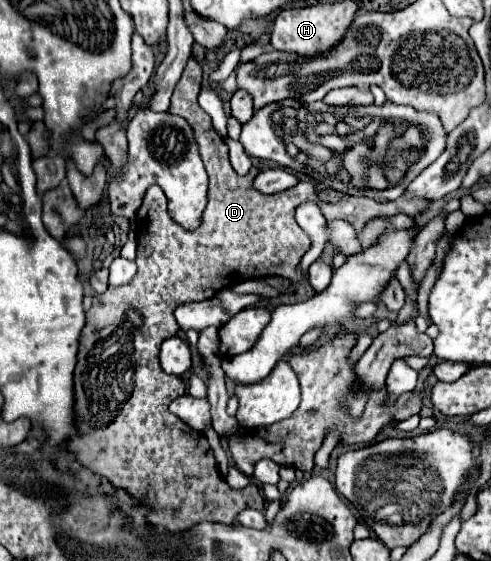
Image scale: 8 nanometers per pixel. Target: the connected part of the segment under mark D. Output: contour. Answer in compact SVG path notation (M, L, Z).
M191 56L179 84L175 86L171 108L169 112L185 118L189 126L195 132L195 140L199 146L199 154L203 158L205 170L209 174L209 204L203 212L203 222L195 232L187 232L179 228L169 212L167 212L167 198L157 186L149 186L143 198L141 208L137 210L137 274L129 284L123 286L109 286L107 292L97 294L93 298L93 306L87 312L87 322L79 336L79 352L77 352L77 364L73 372L73 414L75 414L75 426L79 430L77 436L63 442L63 450L71 452L75 456L75 462L83 468L89 468L93 474L107 478L115 488L127 490L131 496L137 496L141 500L147 500L151 506L151 512L147 514L147 522L155 526L163 526L169 532L185 532L191 526L199 522L221 522L221 524L233 524L237 514L245 508L263 510L265 498L257 490L257 486L251 484L247 490L233 490L223 476L217 472L215 456L209 448L207 438L203 438L201 432L195 432L187 428L175 414L169 412L171 400L177 396L183 396L187 392L185 380L179 376L165 374L159 364L159 346L165 338L175 336L179 330L179 324L175 322L175 308L189 302L201 302L217 296L217 290L227 288L233 284L233 280L243 282L247 278L261 280L269 276L283 276L293 284L299 284L307 280L307 272L299 272L299 262L303 254L309 250L309 236L301 230L301 226L295 222L295 208L303 202L315 202L323 216L327 220L347 220L351 226L355 226L357 234L365 228L369 220L385 218L393 214L411 214L419 216L427 210L429 204L423 204L423 200L407 200L401 196L399 200L391 202L377 202L363 196L349 196L339 200L337 204L329 204L319 200L317 188L311 182L301 182L293 190L285 194L273 194L265 196L259 190L253 188L253 180L259 174L259 168L253 168L247 176L235 174L235 170L229 164L227 158L227 144L225 140L215 132L211 124L211 116L199 108L197 94L201 90L203 72L197 60Z

